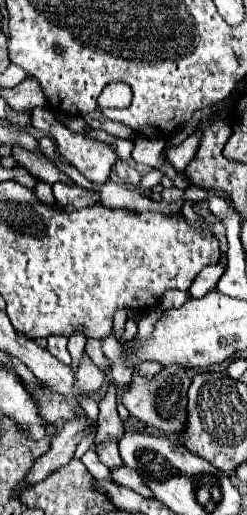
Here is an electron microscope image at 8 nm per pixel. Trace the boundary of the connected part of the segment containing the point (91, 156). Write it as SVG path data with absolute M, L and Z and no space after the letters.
M35 108L35 110L33 110L33 126L37 126L39 130L45 130L47 134L51 134L51 138L53 138L55 144L57 144L59 154L61 154L71 166L75 166L85 178L89 178L89 180L95 182L95 184L107 182L111 166L117 162L117 154L115 154L113 146L109 146L109 144L105 144L105 142L95 142L95 138L89 138L89 136L75 134L75 132L67 130L67 128L57 120L57 116L55 116L53 112L49 112L47 108Z

